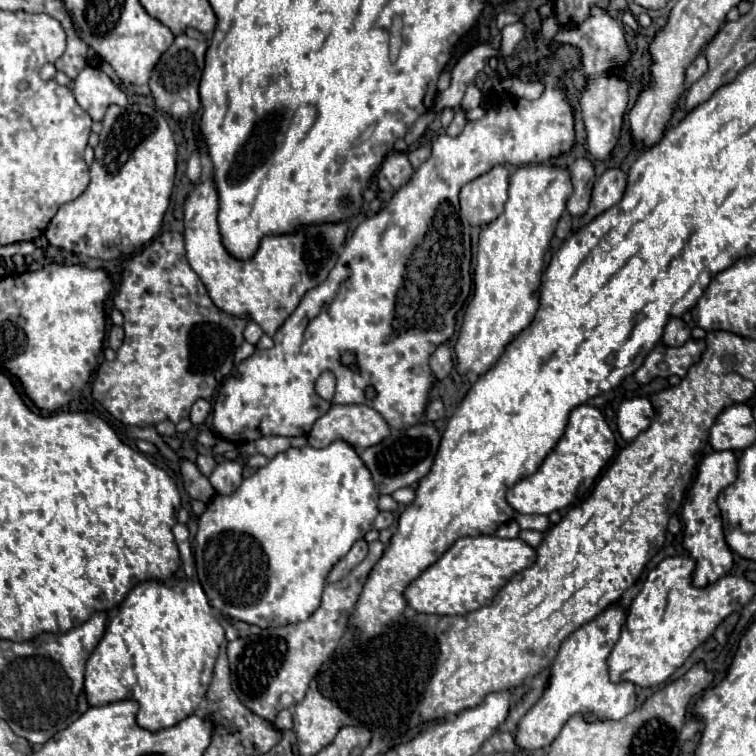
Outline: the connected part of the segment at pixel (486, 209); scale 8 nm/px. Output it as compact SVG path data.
M495 166L487 174L471 180L461 188L461 214L471 226L485 226L493 222L507 200L509 172L503 166Z

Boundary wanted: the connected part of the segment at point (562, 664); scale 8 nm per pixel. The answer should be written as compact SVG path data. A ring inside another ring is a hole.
M619 604L609 606L605 612L583 624L579 630L575 630L561 642L557 658L551 666L551 680L545 688L545 694L519 722L515 742L521 748L537 750L549 746L573 714L581 712L587 714L591 720L621 720L635 710L635 684L611 684L607 676L607 656L611 654L615 640L619 640L623 616L627 616L627 608Z

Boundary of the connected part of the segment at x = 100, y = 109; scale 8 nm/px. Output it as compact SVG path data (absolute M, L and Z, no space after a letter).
M87 66L83 68L83 72L75 78L75 82L71 84L71 80L57 72L55 80L59 84L65 84L73 90L75 100L79 102L79 106L91 116L93 122L101 122L107 108L111 104L119 104L119 106L127 106L129 98L127 94L121 90L119 84L115 84L107 74L103 74L97 66Z

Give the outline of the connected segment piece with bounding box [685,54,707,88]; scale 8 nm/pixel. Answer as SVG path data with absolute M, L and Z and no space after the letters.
M699 54L699 56L691 62L691 66L685 70L685 86L689 88L689 86L691 86L693 82L697 82L705 72L707 72L707 60L705 60L703 54Z

